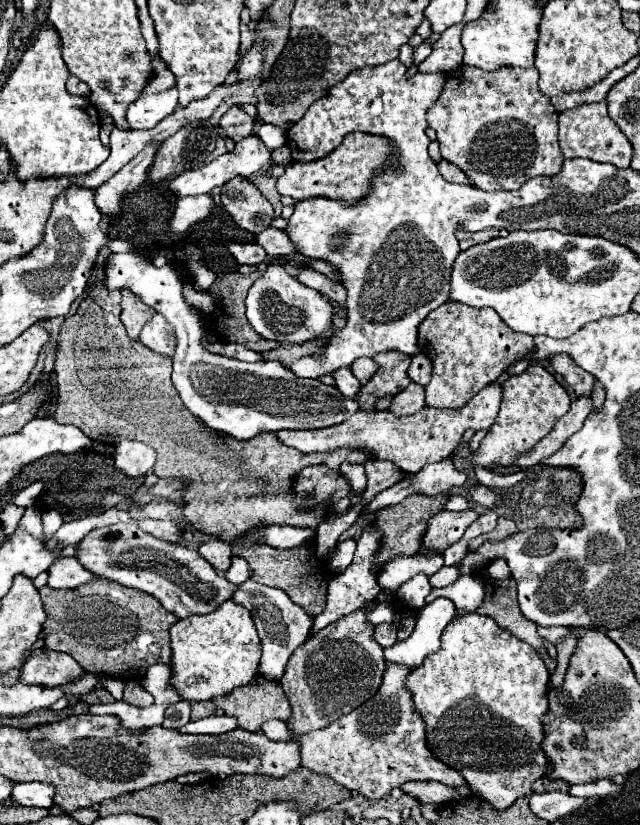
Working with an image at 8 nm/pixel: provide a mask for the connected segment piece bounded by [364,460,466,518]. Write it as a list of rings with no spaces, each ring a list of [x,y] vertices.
[[[442,460],[442,462],[436,462],[436,464],[428,464],[420,472],[406,476],[398,484],[390,486],[382,494],[378,494],[376,500],[372,500],[372,504],[364,512],[364,516],[372,518],[378,510],[396,504],[410,494],[430,496],[430,490],[438,490],[436,494],[446,494],[446,490],[450,490],[454,486],[462,486],[464,482],[466,482],[466,474],[456,470],[452,460]]]

